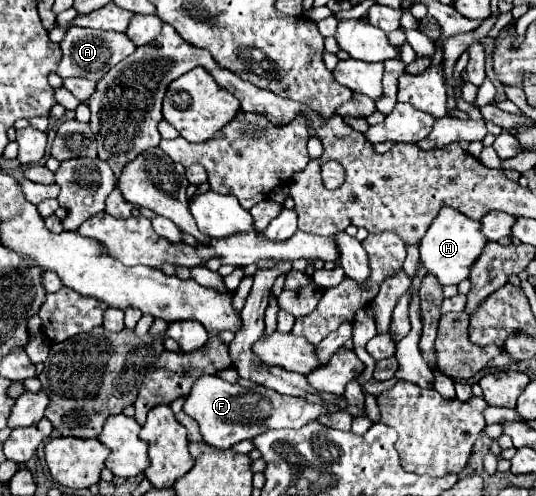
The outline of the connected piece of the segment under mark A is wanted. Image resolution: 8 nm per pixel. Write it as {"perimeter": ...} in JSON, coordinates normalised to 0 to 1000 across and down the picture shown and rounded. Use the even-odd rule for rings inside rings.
{"perimeter":[[[131,54],[116,95],[116,123],[108,131],[108,151],[116,159],[123,155],[160,155],[172,163],[187,163],[216,127],[224,127],[231,115],[250,107],[250,91],[243,79],[235,79],[231,67],[220,63],[179,63],[179,58],[153,58],[153,54]]]}

